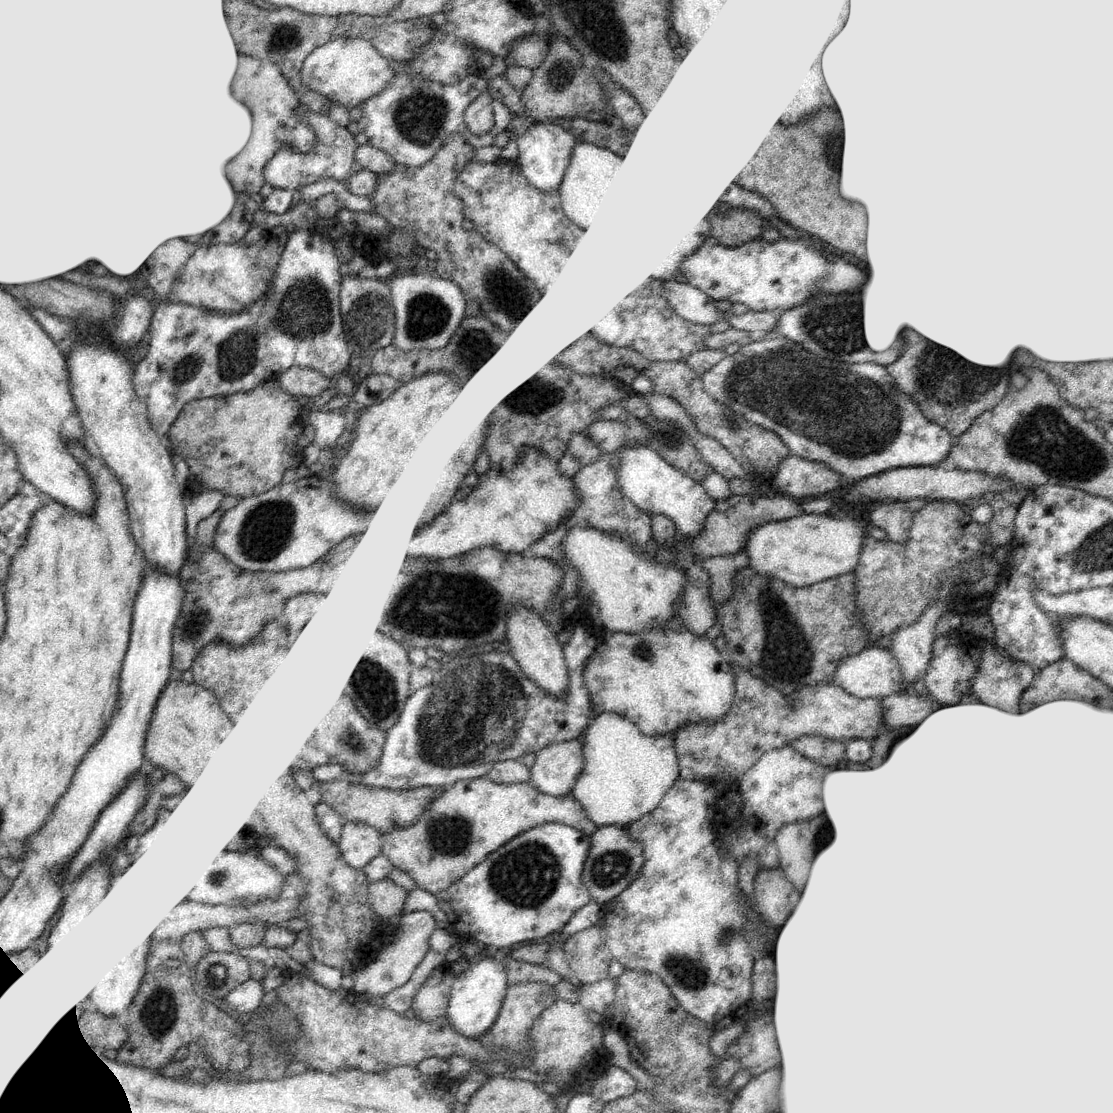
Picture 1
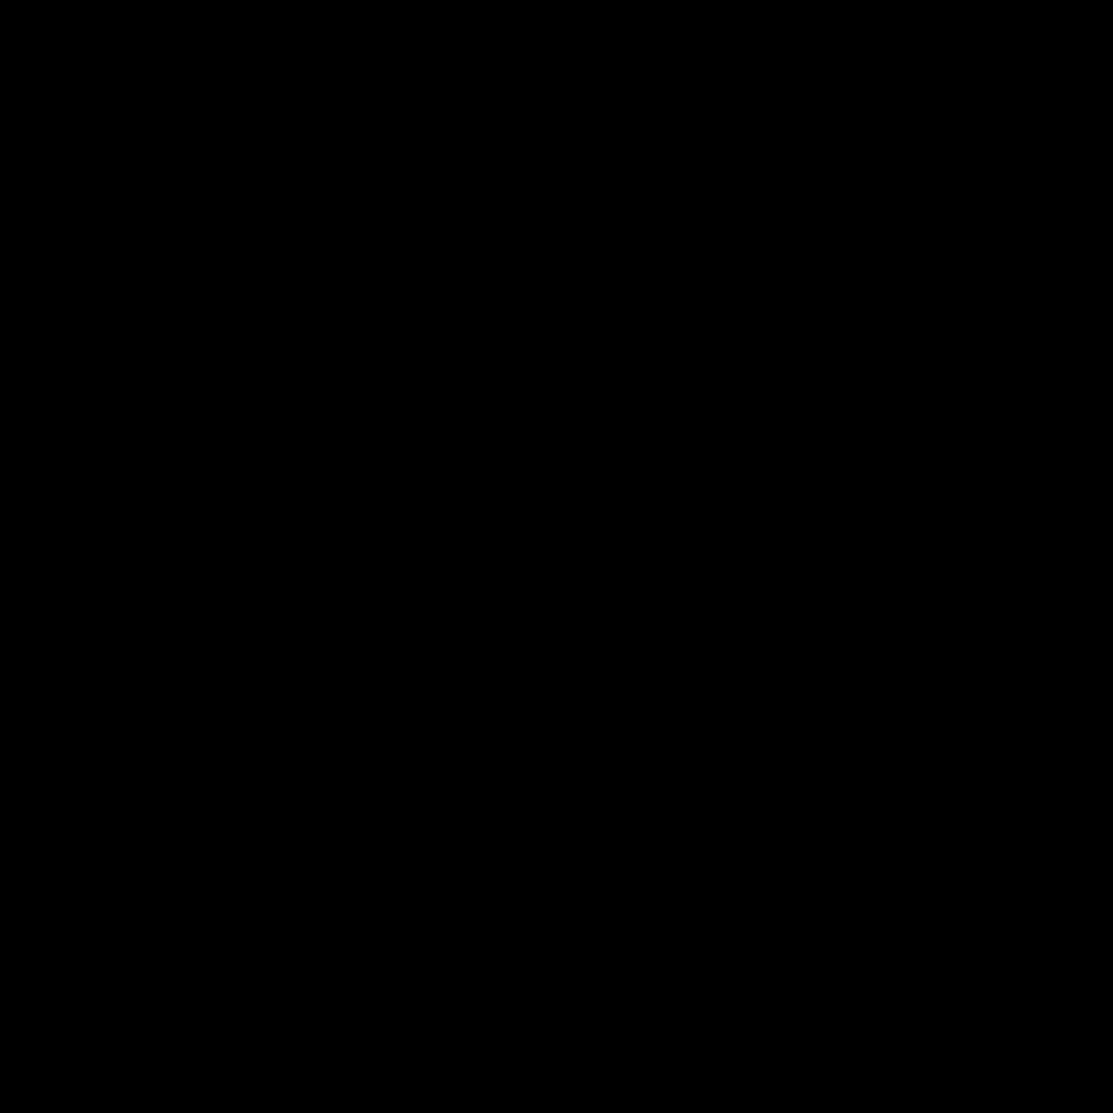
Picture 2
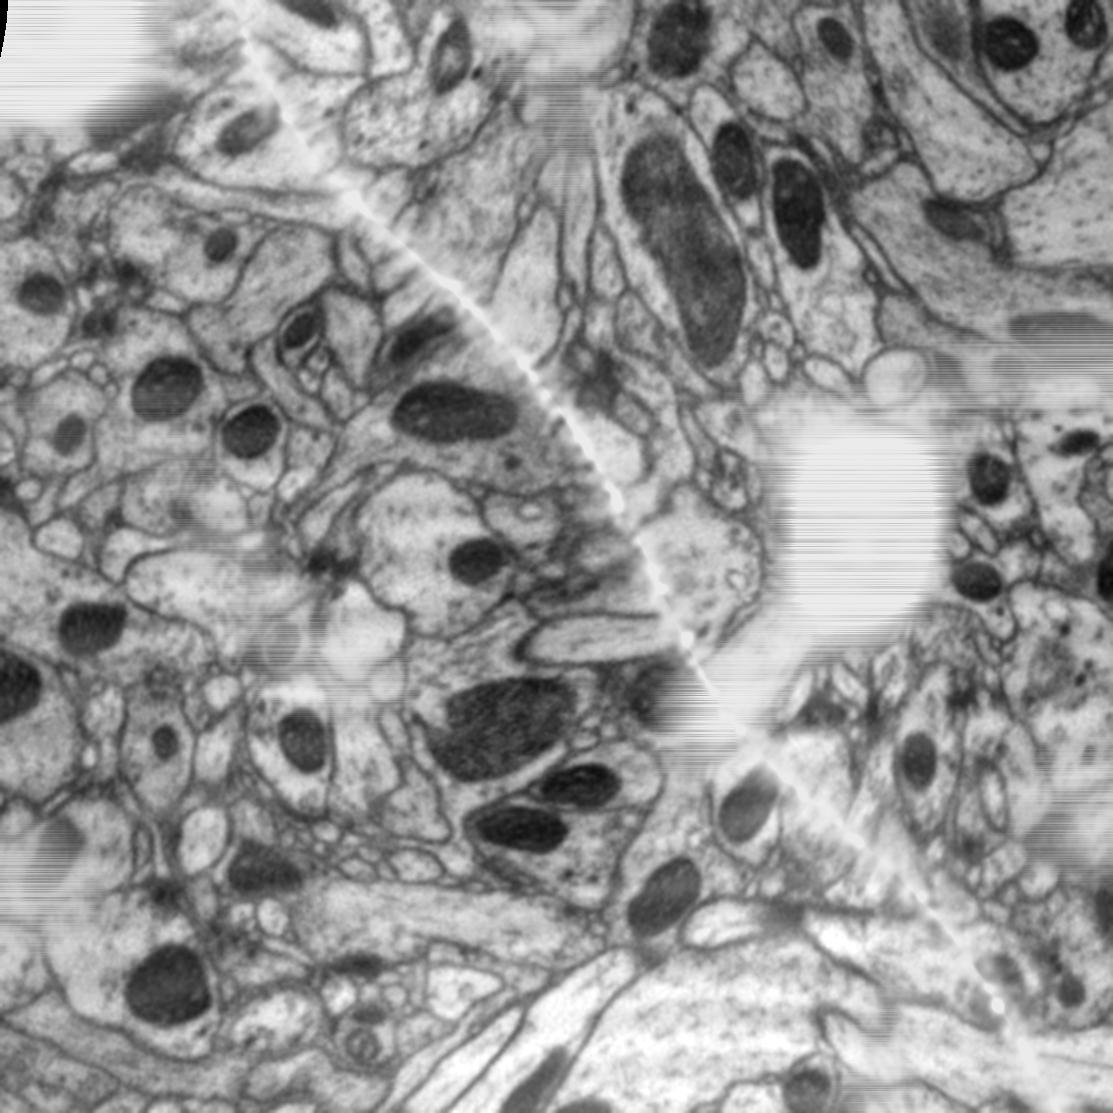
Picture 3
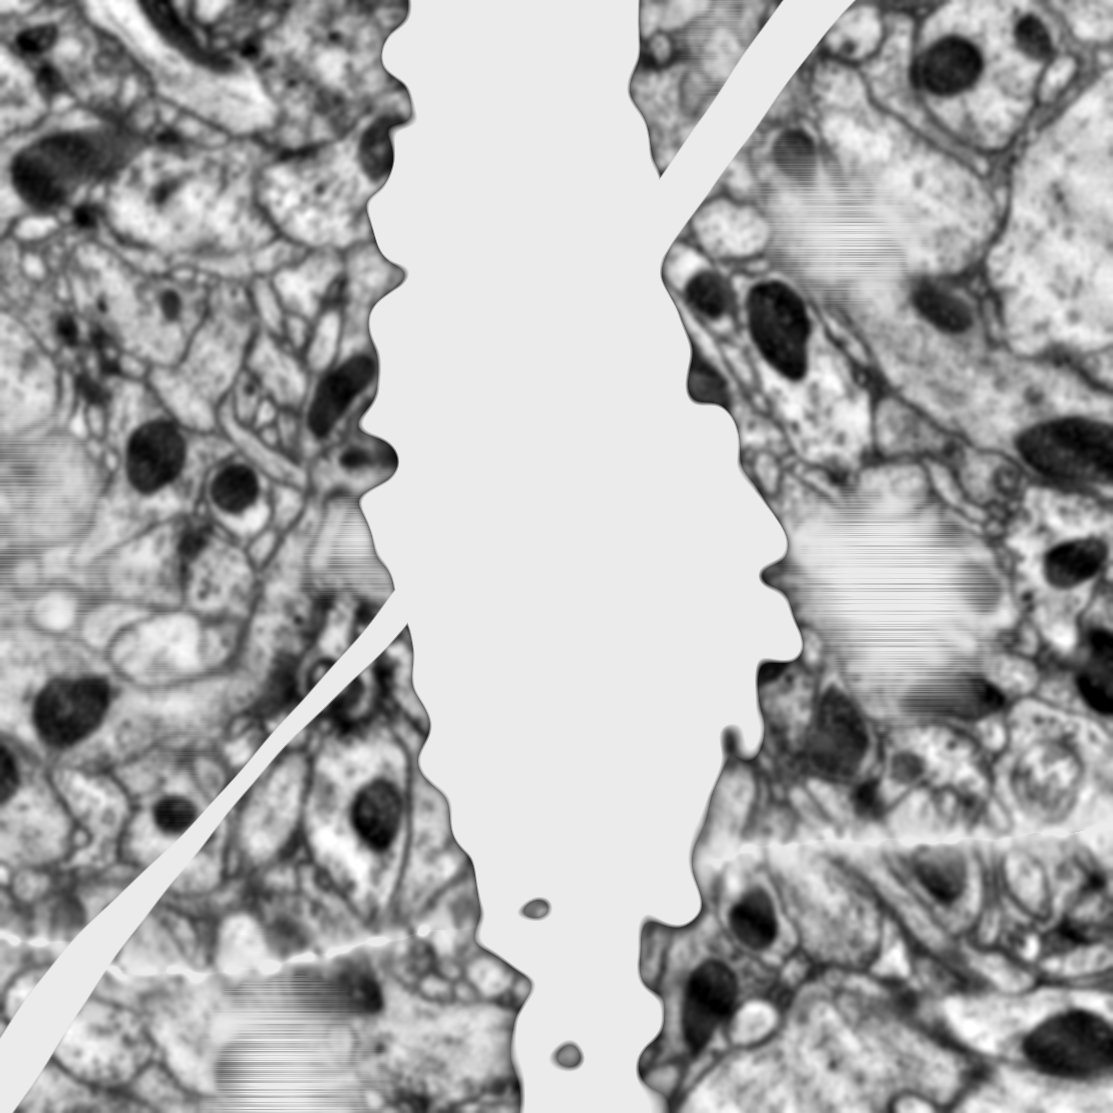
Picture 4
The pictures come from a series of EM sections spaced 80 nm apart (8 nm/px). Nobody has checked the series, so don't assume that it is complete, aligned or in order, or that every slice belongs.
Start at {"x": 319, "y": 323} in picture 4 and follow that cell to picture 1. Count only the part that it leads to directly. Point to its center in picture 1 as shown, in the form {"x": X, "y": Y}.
{"x": 869, "y": 671}

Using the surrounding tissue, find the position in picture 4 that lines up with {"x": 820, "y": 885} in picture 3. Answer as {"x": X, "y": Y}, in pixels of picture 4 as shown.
{"x": 854, "y": 970}

